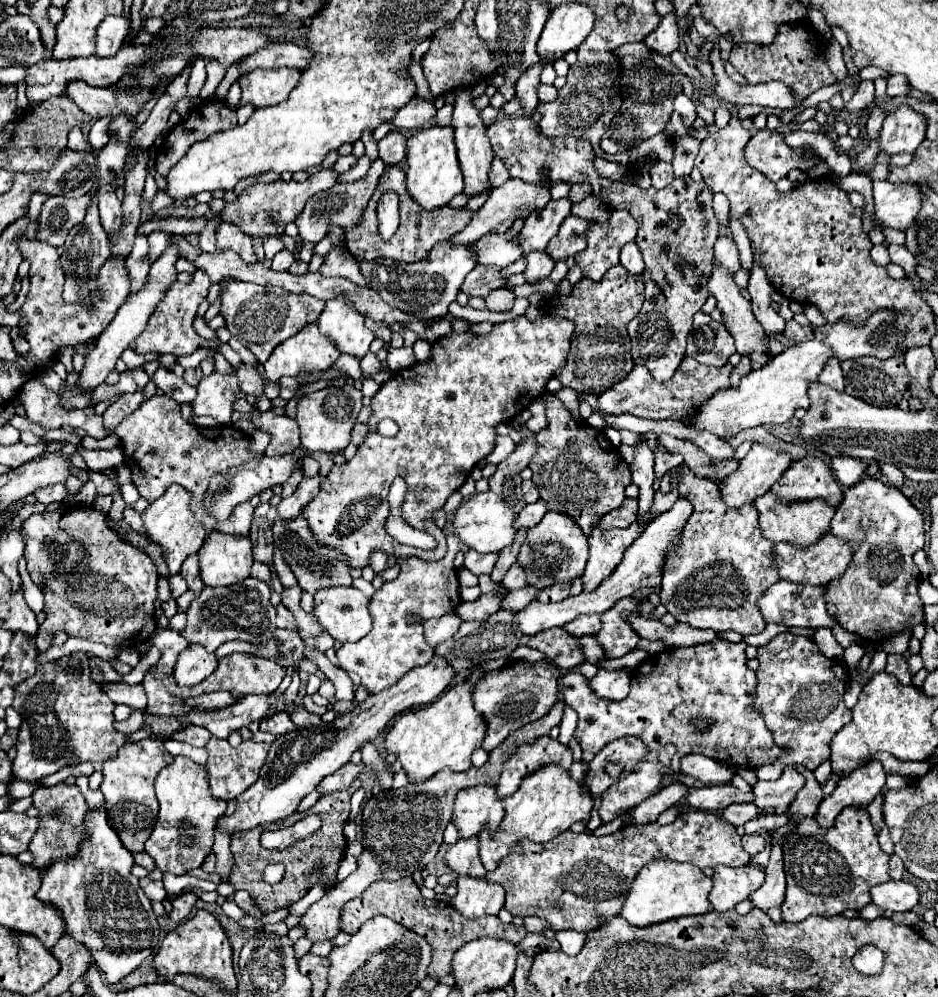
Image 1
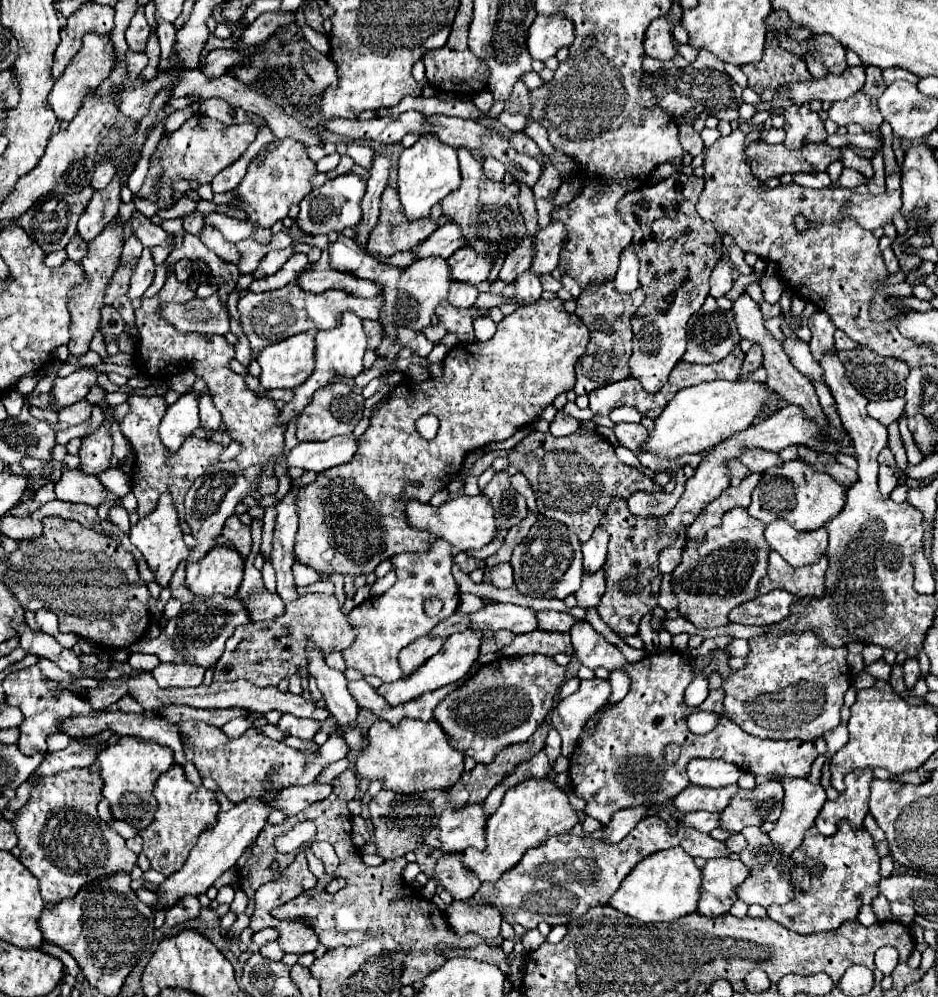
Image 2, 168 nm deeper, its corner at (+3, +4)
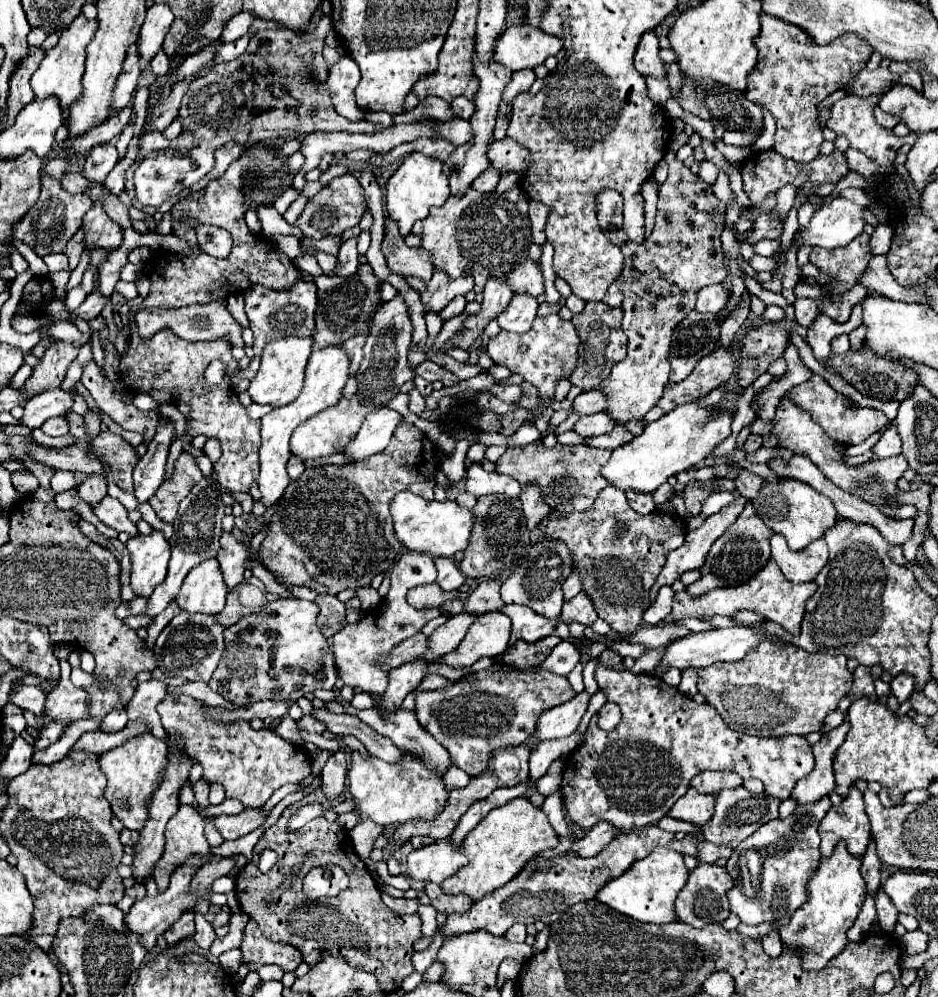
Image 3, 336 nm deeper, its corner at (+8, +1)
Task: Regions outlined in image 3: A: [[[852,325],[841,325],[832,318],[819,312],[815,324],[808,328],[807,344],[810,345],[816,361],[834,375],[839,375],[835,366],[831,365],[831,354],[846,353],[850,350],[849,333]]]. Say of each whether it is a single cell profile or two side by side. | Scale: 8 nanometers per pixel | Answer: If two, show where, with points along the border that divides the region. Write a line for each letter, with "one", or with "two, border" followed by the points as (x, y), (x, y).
A: two, border (847, 334), (838, 334), (830, 342), (832, 353)

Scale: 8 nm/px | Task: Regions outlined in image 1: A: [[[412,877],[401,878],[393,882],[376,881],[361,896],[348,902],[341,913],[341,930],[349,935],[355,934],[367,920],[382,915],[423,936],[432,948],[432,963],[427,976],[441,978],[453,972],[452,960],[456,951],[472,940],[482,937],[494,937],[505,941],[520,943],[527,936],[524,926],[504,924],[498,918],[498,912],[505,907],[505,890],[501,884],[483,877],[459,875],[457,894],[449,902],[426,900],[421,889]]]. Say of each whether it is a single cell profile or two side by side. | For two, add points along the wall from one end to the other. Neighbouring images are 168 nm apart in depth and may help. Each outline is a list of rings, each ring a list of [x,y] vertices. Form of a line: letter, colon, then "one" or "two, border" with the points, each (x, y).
A: two, border (449, 902), (459, 913), (466, 917), (474, 918), (484, 914), (496, 915)

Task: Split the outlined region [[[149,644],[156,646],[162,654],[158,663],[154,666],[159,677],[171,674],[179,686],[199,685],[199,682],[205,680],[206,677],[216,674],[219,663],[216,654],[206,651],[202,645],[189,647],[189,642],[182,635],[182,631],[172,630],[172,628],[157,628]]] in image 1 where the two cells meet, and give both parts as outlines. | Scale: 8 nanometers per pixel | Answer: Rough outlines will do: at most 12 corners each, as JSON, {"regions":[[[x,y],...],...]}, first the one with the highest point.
{"regions":[[[157,628],[149,644],[162,654],[159,677],[173,675],[179,654],[189,648],[182,631]],[[202,645],[179,654],[173,677],[199,685],[216,674],[218,658]]]}

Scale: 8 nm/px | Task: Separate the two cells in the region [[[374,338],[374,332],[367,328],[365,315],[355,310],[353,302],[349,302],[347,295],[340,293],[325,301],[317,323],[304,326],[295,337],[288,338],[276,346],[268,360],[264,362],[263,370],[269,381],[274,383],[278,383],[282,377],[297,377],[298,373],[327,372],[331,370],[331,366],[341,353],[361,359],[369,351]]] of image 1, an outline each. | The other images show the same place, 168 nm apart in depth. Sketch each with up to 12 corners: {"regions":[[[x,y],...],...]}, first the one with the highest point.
{"regions":[[[347,295],[325,301],[320,335],[361,359],[375,338]],[[317,323],[276,346],[269,381],[331,370],[341,352]]]}

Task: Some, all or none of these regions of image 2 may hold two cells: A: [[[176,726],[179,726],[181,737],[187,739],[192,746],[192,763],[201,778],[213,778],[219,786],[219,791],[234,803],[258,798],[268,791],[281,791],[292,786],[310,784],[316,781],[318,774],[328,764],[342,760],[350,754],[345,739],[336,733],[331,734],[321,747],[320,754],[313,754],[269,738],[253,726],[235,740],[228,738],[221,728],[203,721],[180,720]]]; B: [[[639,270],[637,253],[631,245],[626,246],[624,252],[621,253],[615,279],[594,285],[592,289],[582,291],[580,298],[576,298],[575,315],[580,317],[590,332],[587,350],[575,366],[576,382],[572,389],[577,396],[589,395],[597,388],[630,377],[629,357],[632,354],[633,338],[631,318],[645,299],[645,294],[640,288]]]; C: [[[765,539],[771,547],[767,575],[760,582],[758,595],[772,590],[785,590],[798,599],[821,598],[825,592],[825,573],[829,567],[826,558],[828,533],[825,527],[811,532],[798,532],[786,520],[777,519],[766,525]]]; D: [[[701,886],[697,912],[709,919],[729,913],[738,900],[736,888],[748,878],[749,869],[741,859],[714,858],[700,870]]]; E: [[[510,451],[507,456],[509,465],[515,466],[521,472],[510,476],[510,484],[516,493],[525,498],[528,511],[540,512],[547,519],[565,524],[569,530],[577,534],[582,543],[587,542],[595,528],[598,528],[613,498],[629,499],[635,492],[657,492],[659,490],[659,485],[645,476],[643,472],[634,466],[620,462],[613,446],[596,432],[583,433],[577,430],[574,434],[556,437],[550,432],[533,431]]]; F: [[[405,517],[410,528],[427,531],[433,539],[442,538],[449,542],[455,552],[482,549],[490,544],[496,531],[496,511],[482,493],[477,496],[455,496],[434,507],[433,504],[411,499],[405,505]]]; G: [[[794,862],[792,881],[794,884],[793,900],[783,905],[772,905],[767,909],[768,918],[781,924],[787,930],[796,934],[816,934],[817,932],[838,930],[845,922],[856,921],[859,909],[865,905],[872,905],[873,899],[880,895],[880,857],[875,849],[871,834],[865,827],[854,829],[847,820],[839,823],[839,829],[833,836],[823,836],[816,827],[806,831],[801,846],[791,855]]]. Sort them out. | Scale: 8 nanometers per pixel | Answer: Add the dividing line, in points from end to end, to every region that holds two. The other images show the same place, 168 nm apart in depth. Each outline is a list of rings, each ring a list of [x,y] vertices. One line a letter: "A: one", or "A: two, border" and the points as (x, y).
A: one
B: two, border (612, 281), (612, 287), (620, 293), (626, 293), (637, 287), (639, 288)
C: two, border (772, 549), (794, 567), (813, 563), (822, 555), (825, 555)
D: one
E: two, border (522, 473), (529, 482), (535, 498), (537, 511)
F: one
G: one

